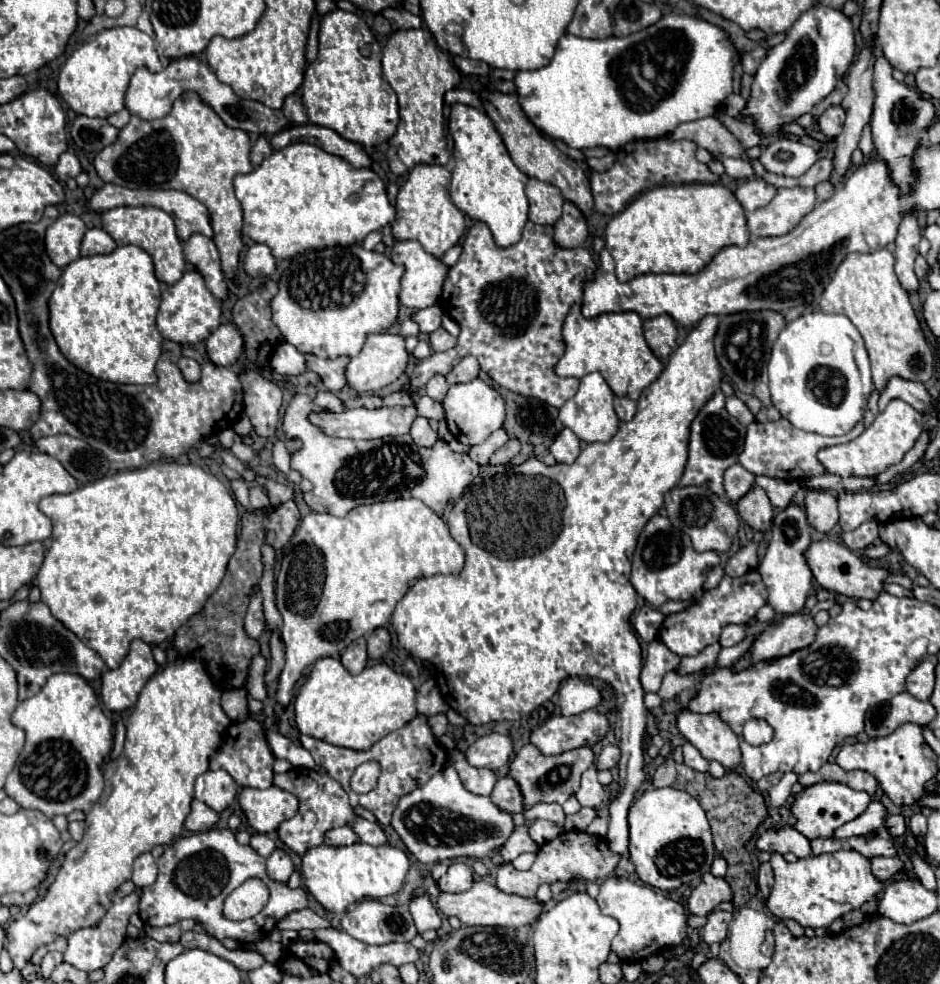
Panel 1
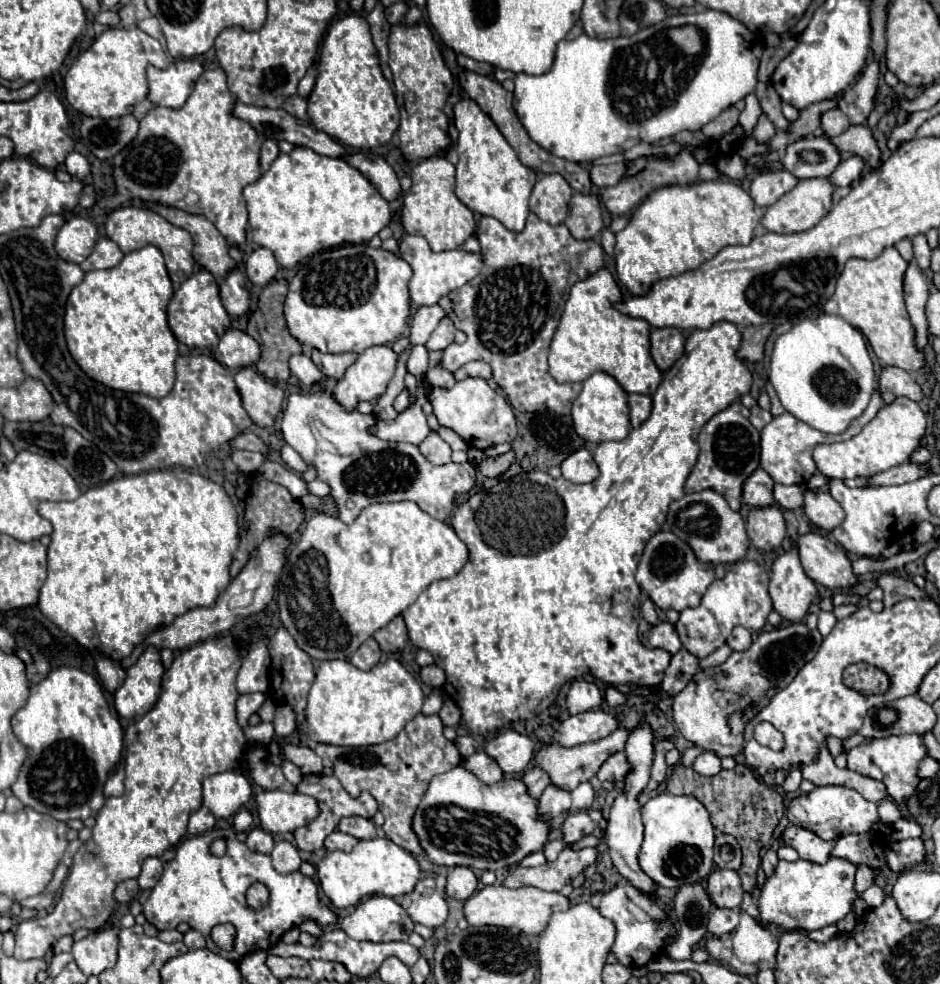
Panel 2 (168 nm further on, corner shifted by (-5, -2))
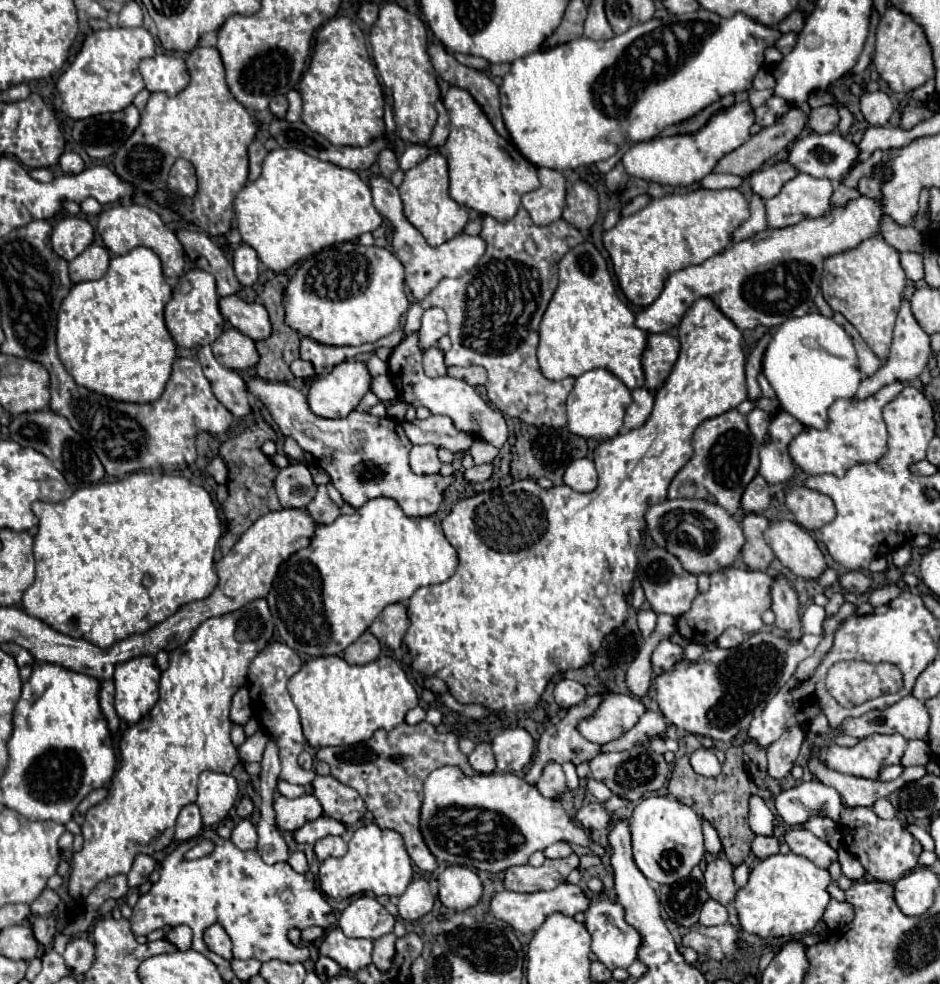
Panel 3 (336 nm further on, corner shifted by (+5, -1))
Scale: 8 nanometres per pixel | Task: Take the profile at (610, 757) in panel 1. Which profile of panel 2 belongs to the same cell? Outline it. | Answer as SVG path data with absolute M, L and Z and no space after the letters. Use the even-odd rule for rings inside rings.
M616 753L616 755L606 759L606 763L600 767L596 777L600 781L614 781L614 783L618 783L618 781L624 781L628 773L630 773L630 765L626 761L626 755L624 753Z

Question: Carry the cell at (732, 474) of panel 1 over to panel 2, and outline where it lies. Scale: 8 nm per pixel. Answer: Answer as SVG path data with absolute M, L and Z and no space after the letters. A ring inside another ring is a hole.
M756 469L744 483L742 503L750 507L768 507L774 503L772 489L774 489L772 477L764 469Z

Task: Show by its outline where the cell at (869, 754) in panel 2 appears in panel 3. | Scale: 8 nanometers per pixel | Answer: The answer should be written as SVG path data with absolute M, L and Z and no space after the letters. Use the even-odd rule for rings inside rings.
M872 734L852 748L830 744L826 764L844 774L878 780L880 770L890 764L900 764L906 744L900 734Z

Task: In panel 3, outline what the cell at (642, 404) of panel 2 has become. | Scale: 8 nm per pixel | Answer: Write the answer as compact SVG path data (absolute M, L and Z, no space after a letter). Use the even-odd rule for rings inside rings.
M646 388L632 390L632 404L626 408L624 428L632 430L632 428L642 426L652 412L652 404L654 404L654 398Z

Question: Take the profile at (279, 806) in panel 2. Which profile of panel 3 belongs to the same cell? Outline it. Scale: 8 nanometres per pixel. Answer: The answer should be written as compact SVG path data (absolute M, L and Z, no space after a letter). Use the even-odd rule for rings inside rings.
M312 794L298 796L298 798L276 796L274 812L276 812L276 826L280 830L298 830L306 822L312 822L318 816L322 816L322 806Z

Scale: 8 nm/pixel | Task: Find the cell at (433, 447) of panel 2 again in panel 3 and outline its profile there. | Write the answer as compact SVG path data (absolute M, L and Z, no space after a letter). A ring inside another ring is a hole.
M412 446L410 450L410 466L414 474L436 474L440 472L438 448L436 446Z

